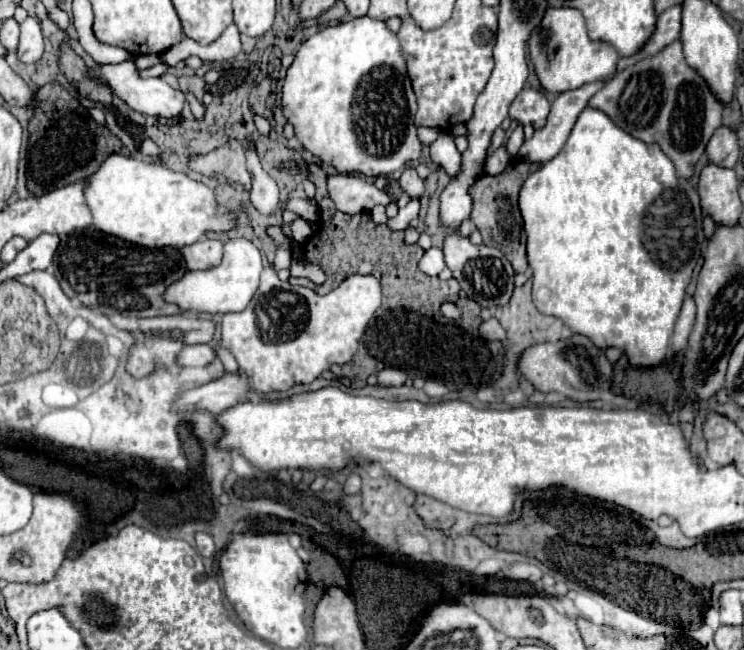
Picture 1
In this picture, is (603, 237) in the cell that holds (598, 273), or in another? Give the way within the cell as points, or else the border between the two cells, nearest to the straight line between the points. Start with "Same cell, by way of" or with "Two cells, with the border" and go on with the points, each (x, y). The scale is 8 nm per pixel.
Same cell, by way of (602, 272), (594, 252)

